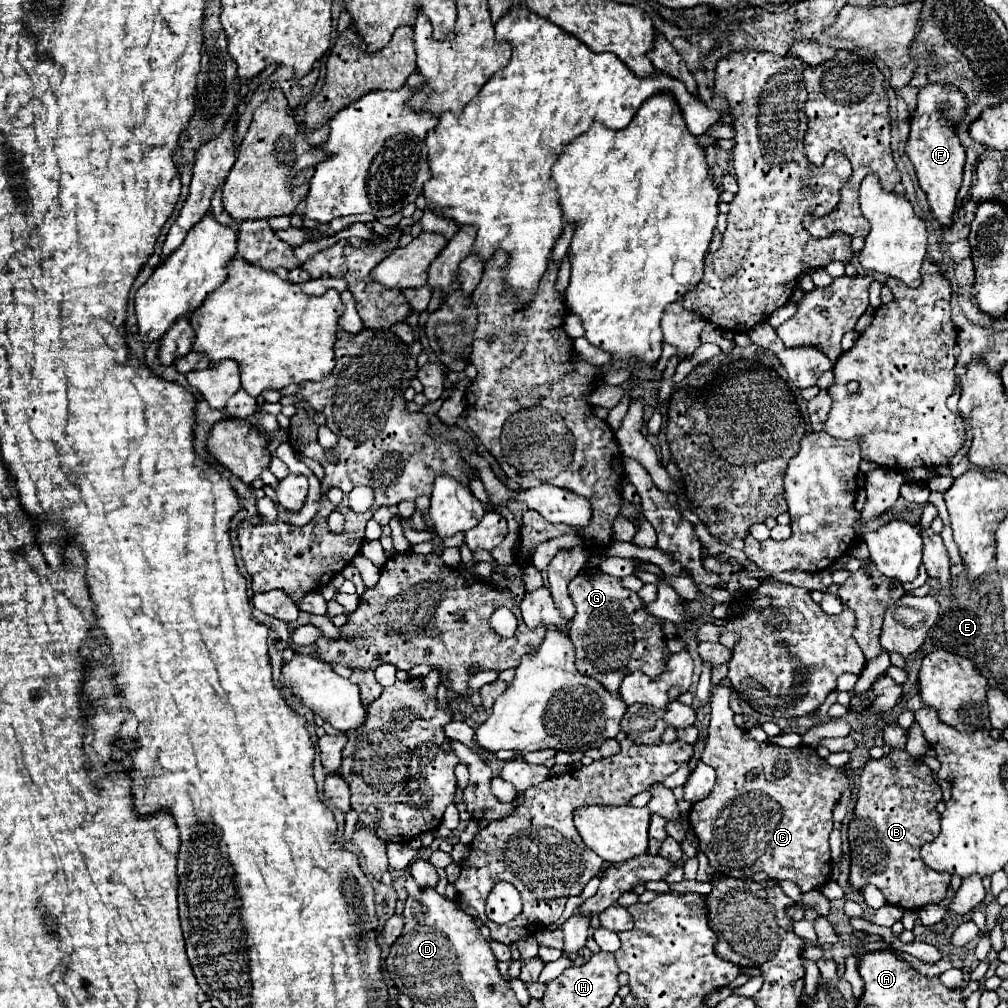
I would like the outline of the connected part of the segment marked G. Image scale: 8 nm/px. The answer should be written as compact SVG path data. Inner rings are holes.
M594 554L586 570L592 570L594 574L578 574L570 582L570 596L576 604L576 616L570 620L568 634L576 646L576 668L578 672L596 678L600 684L604 684L610 692L618 692L618 684L628 672L640 670L640 672L650 672L650 676L660 676L666 670L666 660L670 658L670 650L666 648L666 640L662 634L662 620L646 612L646 604L638 598L636 592L630 592L622 586L620 578L612 578L600 570L600 562L604 560L604 554Z

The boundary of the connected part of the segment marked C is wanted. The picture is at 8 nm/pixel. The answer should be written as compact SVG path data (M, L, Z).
M718 684L710 696L712 720L702 762L716 770L716 786L706 800L698 802L690 810L690 824L698 834L700 848L708 856L710 866L722 876L748 878L756 872L764 872L772 880L796 882L802 892L820 888L830 878L832 860L828 836L832 832L834 802L848 788L848 778L838 768L826 764L810 746L780 748L770 742L752 740L752 736L732 720L734 712L728 706L730 692L730 686Z

